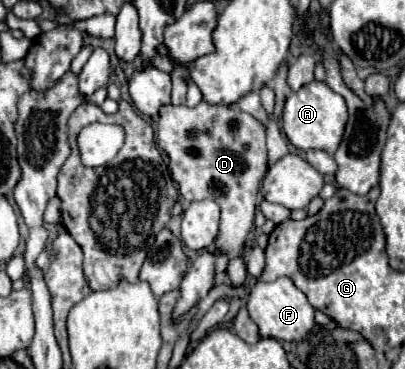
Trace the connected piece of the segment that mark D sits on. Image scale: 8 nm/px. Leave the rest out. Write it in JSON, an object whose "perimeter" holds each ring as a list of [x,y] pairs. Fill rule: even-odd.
{"perimeter":[[[205,101],[197,107],[163,105],[159,109],[155,141],[169,157],[167,167],[179,193],[187,201],[213,199],[221,207],[221,225],[215,239],[217,251],[229,259],[241,257],[253,229],[261,181],[267,173],[265,125],[239,107],[209,105]]]}

